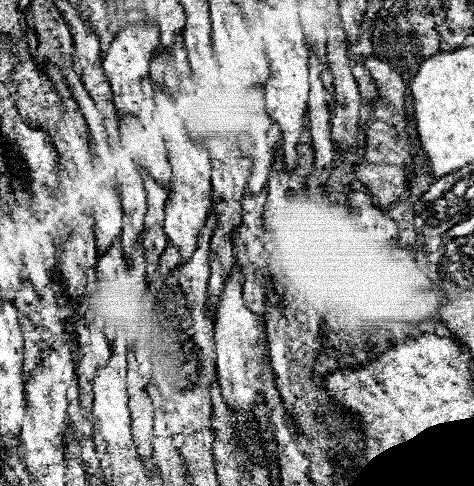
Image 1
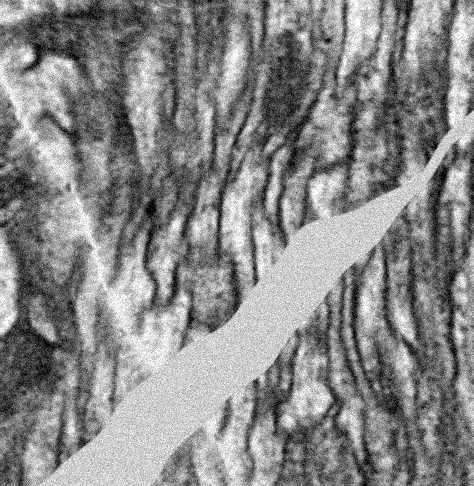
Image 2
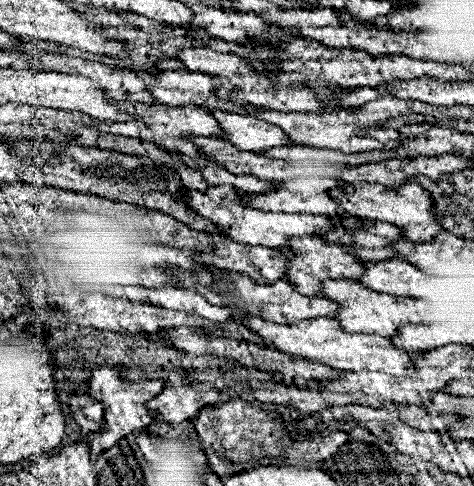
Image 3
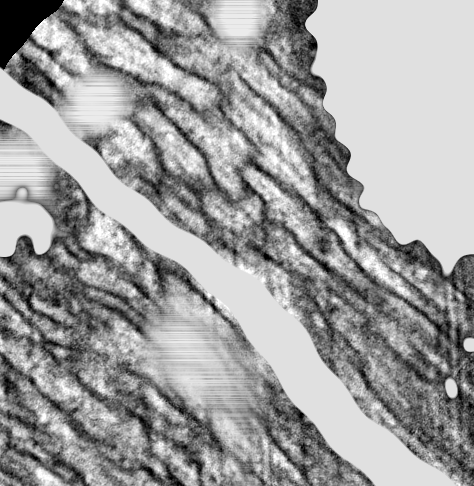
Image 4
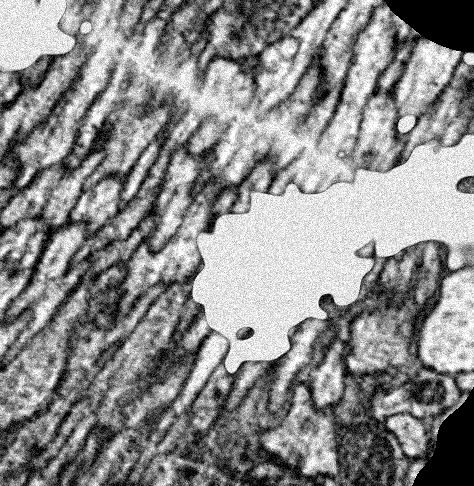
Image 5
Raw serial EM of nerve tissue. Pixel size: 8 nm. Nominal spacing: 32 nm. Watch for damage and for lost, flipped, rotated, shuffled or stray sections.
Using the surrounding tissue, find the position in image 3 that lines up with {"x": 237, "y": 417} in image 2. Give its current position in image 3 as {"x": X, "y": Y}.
{"x": 417, "y": 284}

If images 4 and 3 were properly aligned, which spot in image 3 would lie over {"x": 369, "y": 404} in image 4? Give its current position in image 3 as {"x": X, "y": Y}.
{"x": 90, "y": 183}

